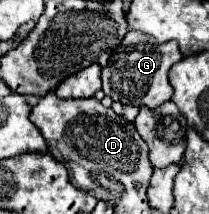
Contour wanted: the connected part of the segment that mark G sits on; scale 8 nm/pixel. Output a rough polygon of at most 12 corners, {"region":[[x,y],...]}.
{"region":[[127,32],[103,68],[103,92],[149,110],[171,100],[177,42]]}

